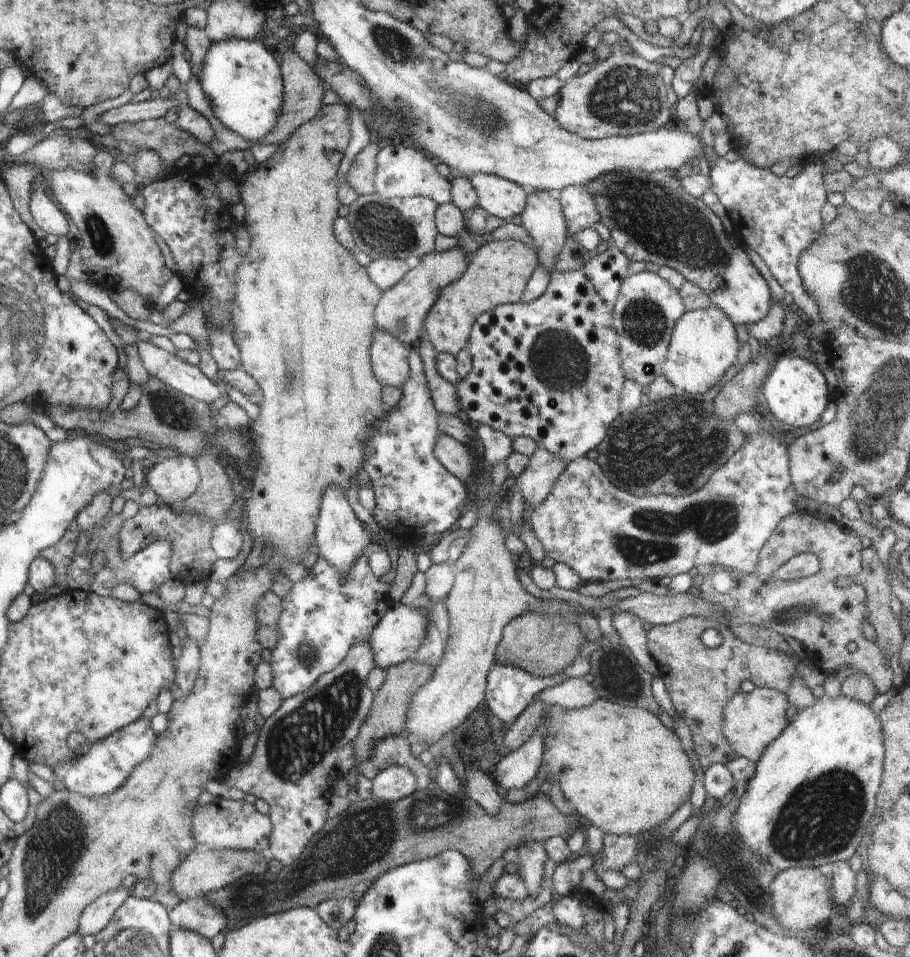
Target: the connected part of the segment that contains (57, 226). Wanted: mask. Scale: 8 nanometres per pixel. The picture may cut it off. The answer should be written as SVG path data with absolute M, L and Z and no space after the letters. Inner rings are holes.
M39 178L32 182L32 196L29 204L32 216L36 224L40 226L46 234L54 236L66 236L68 234L68 220L62 210L54 206L54 202L46 196L48 186L46 182Z

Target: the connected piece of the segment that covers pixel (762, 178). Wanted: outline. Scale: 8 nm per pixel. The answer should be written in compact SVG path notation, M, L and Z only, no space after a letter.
M717 156L709 164L712 191L736 228L742 243L754 250L770 274L778 280L785 292L792 294L793 302L804 310L811 322L823 322L823 312L818 301L806 292L800 273L800 256L821 233L823 220L821 210L826 204L823 162L821 159L805 161L803 170L794 177L777 176L770 169L748 164L743 158L729 162Z

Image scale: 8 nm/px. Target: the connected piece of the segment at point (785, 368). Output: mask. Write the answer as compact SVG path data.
M782 352L762 385L762 394L766 399L764 411L772 412L784 424L805 428L812 426L830 402L825 375L812 361Z

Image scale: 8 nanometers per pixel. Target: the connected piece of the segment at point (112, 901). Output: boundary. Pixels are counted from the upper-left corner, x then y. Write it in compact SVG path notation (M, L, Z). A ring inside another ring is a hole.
M118 888L116 892L106 892L104 896L98 896L81 915L79 932L82 938L90 934L96 936L98 932L108 927L118 908L129 897L130 893L125 888Z

